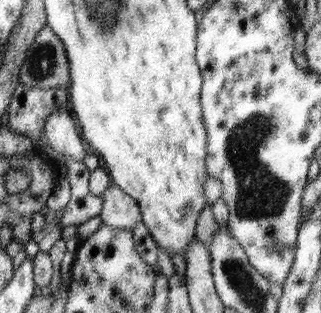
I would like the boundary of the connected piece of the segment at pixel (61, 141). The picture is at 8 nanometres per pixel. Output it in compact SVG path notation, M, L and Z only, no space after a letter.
M56 109L51 113L46 120L43 135L56 153L64 157L72 157L74 161L82 162L84 159L86 147L70 109Z

